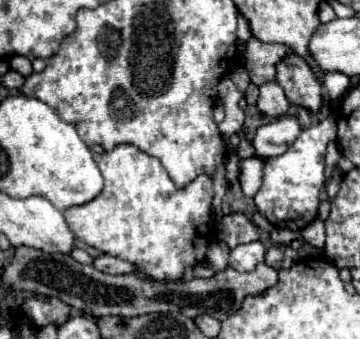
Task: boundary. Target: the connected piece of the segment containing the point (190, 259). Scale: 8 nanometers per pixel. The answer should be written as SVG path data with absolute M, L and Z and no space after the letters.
M120 144L114 150L104 152L102 158L98 160L98 168L104 176L104 190L100 192L100 196L84 206L74 206L64 210L66 224L80 240L84 240L88 246L104 254L134 264L136 270L158 282L180 280L188 266L196 266L206 260L208 246L198 246L198 238L200 238L200 228L208 226L210 222L210 208L214 198L214 184L210 176L200 174L192 180L192 184L178 188L170 180L160 160L142 152L134 144Z

